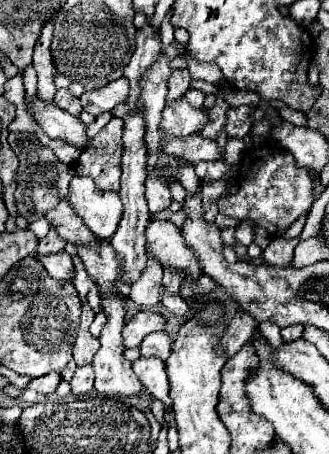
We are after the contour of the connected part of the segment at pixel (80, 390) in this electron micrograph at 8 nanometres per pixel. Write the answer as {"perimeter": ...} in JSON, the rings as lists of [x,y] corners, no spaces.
{"perimeter":[[[92,364],[76,368],[76,372],[74,372],[72,380],[70,380],[70,386],[72,386],[72,394],[86,394],[86,392],[90,392],[92,386],[94,386]]]}

